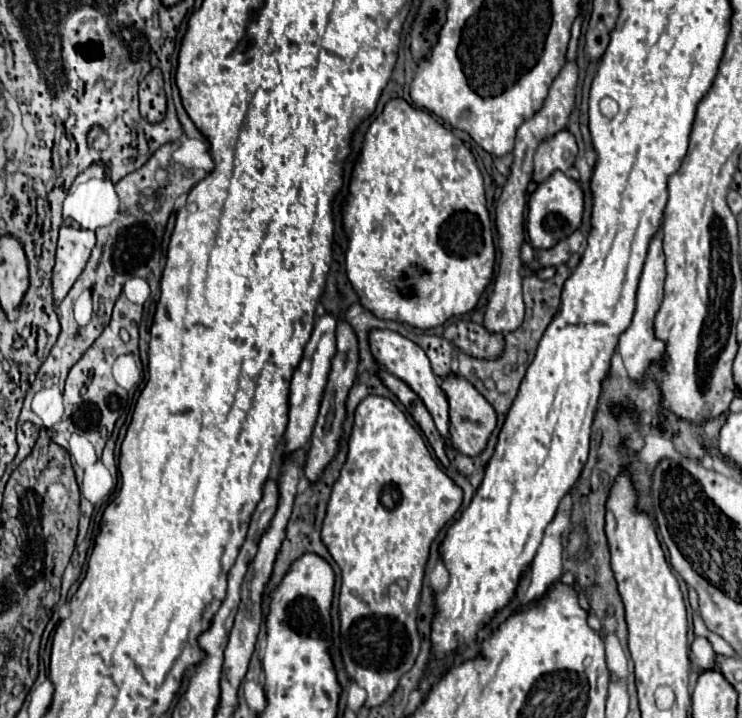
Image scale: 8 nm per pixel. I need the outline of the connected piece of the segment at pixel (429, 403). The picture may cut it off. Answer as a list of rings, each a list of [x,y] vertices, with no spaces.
[[[376,329],[370,333],[370,347],[374,351],[374,357],[386,367],[386,371],[394,373],[396,377],[400,377],[404,383],[408,383],[408,387],[418,393],[418,397],[424,401],[426,409],[430,411],[430,415],[434,417],[434,423],[436,423],[436,429],[440,431],[444,443],[448,447],[452,447],[452,441],[450,441],[450,435],[448,435],[448,429],[450,429],[450,417],[448,417],[448,399],[446,399],[446,393],[442,391],[440,387],[440,379],[434,375],[432,367],[430,367],[430,361],[426,357],[426,353],[416,345],[412,343],[410,339],[402,337],[400,333],[396,331],[390,331],[390,329]]]

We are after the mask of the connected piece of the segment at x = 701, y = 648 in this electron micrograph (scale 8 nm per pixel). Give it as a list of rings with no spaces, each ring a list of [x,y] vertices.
[[[696,637],[696,641],[692,643],[692,653],[694,653],[694,665],[692,671],[696,675],[704,673],[704,671],[712,671],[714,667],[714,649],[710,645],[710,641],[706,637]]]

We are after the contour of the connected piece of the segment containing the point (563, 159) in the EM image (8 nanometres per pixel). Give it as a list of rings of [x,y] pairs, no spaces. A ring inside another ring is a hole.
[[[568,131],[556,133],[552,139],[544,141],[534,155],[534,183],[546,181],[554,171],[568,171],[574,165],[578,147]]]

